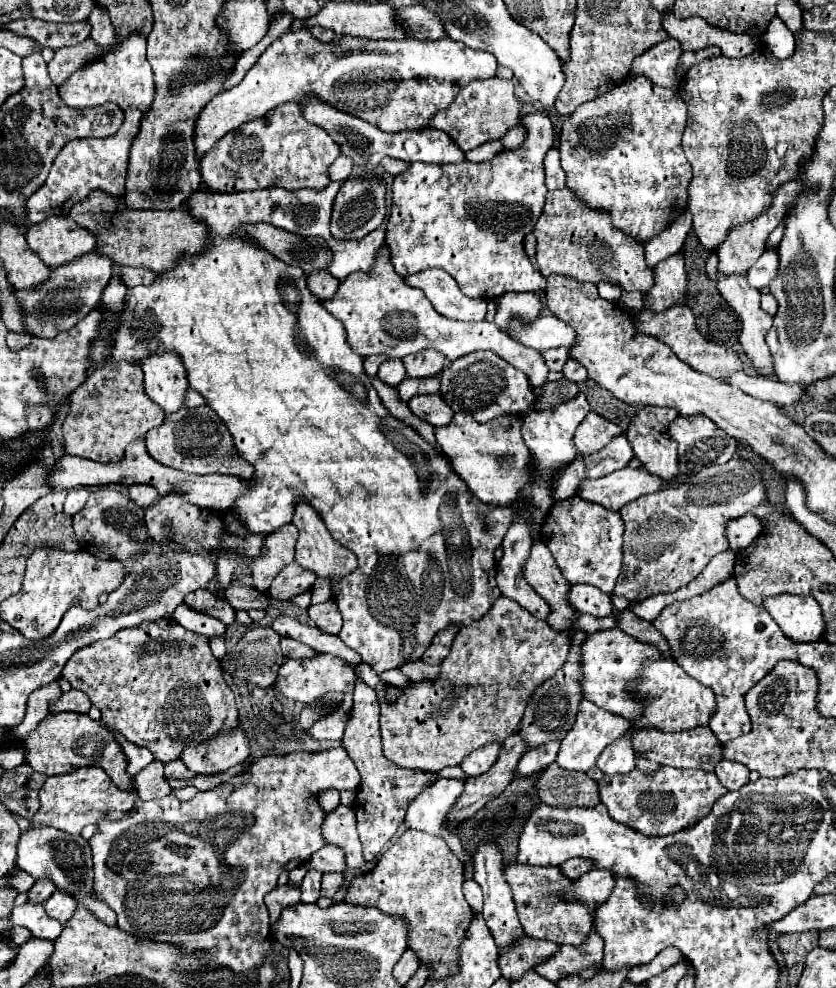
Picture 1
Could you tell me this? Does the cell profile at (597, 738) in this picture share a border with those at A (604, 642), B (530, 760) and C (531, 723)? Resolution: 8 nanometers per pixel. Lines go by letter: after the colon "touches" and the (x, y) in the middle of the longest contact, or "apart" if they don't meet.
A: touches (607, 710)
B: touches (557, 751)
C: touches (574, 720)

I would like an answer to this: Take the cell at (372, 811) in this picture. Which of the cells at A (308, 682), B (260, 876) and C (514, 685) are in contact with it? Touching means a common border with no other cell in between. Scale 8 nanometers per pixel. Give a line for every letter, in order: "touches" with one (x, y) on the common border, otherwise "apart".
A: touches (354, 683)
B: touches (354, 764)
C: touches (380, 731)

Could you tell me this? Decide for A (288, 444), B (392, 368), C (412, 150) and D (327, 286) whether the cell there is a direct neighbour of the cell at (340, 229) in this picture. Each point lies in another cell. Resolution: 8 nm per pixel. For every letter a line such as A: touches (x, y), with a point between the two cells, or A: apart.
A: touches (331, 218)
B: apart
C: touches (369, 176)
D: apart

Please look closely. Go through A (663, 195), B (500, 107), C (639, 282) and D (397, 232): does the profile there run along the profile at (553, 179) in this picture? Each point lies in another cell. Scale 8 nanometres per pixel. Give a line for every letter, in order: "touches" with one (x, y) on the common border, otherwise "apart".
A: touches (561, 166)
B: apart
C: touches (556, 189)
D: touches (543, 167)

